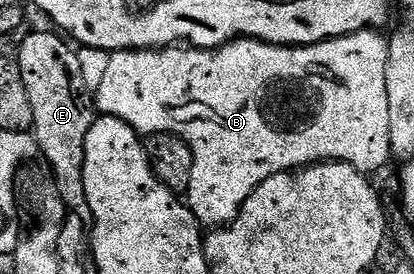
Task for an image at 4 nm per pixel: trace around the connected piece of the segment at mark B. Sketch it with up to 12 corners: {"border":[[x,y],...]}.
{"border":[[388,40],[111,52],[95,105],[192,150],[231,224],[268,178],[391,163]]}

